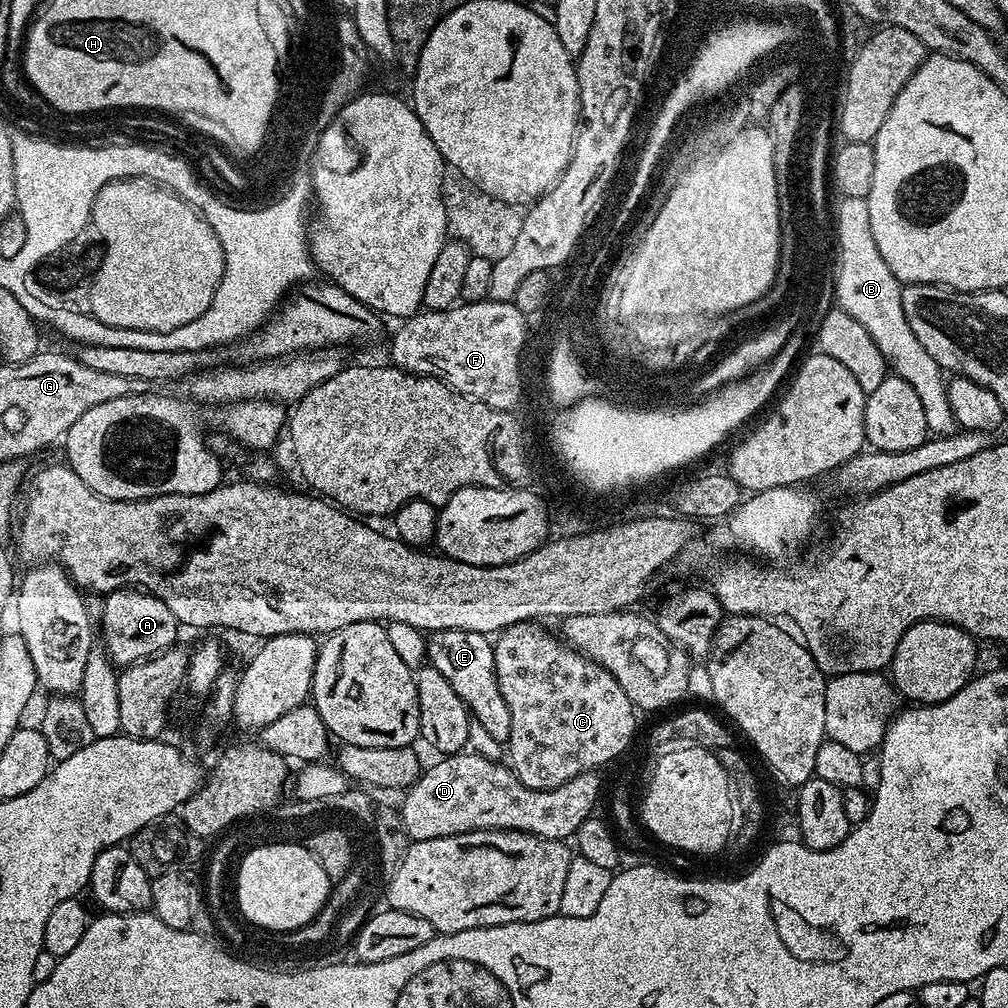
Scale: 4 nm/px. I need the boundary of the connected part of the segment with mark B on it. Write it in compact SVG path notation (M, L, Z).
M843 197L835 205L836 222L838 226L837 246L840 250L840 262L837 265L834 300L837 307L850 314L855 321L861 322L866 332L874 339L884 357L887 358L889 369L910 382L910 386L918 393L921 399L922 410L925 411L926 422L929 431L933 435L951 435L955 431L956 423L953 418L953 411L950 410L949 398L947 393L947 383L943 369L940 364L934 361L927 353L922 342L918 341L914 332L910 330L910 324L906 321L906 314L903 313L901 290L902 285L896 275L886 265L882 258L882 250L878 250L878 242L874 242L874 230L870 230L870 210L868 201L865 198Z

